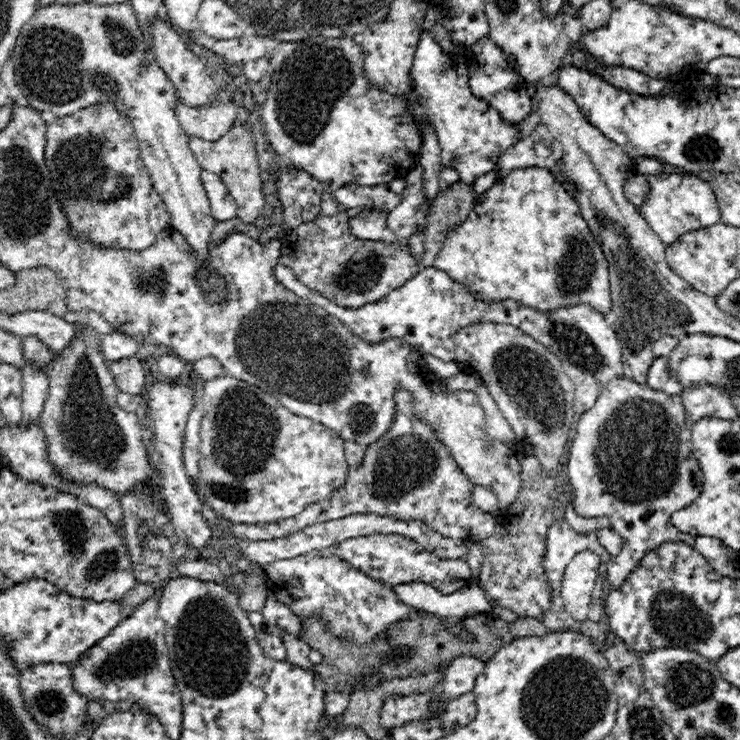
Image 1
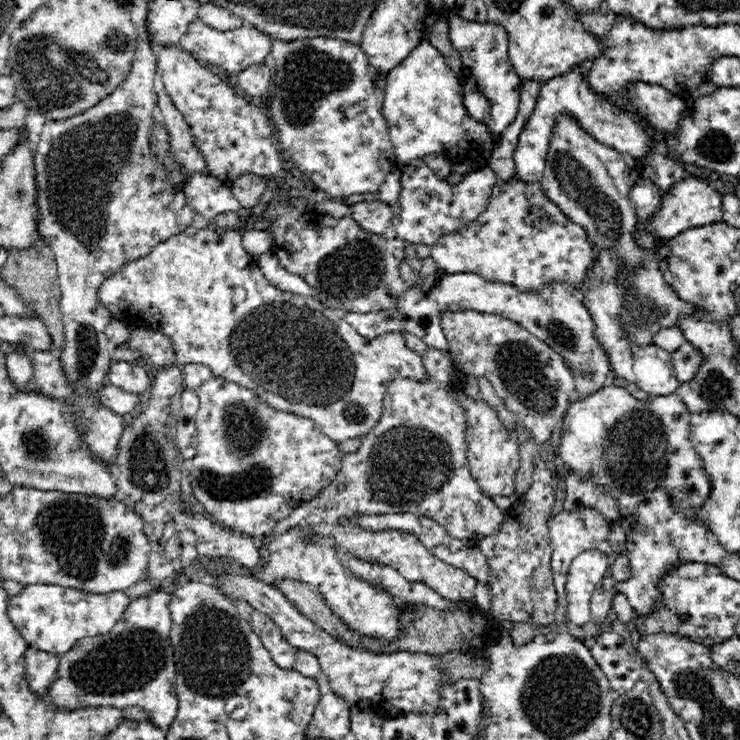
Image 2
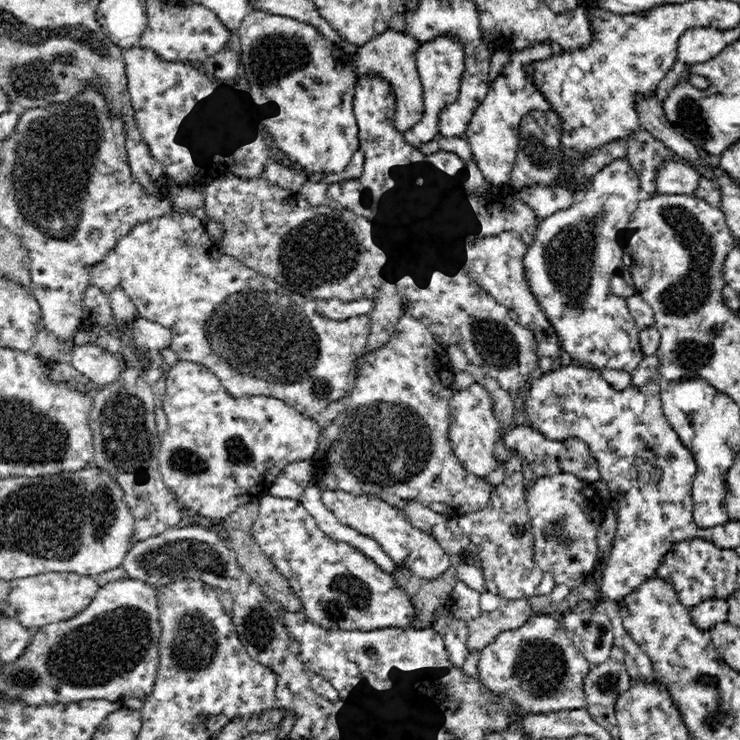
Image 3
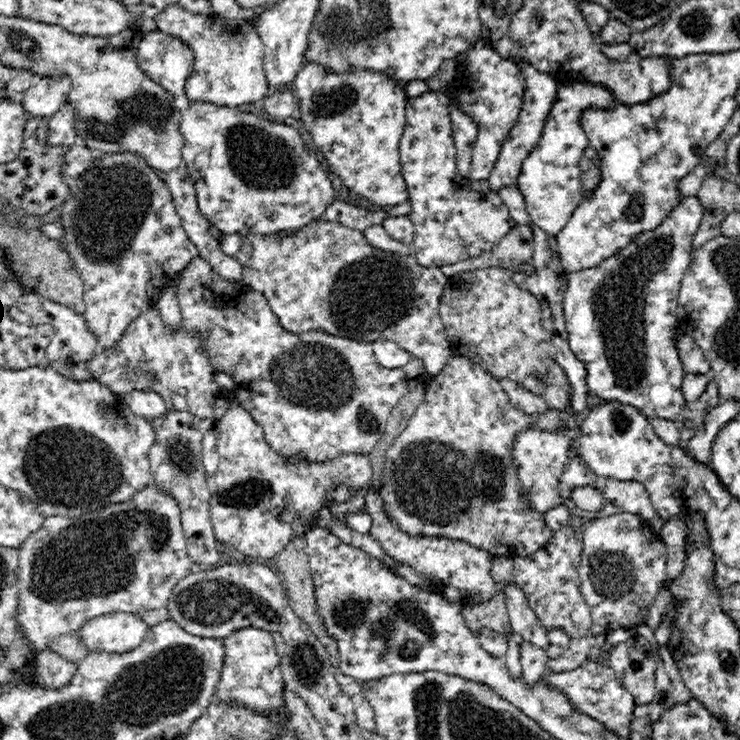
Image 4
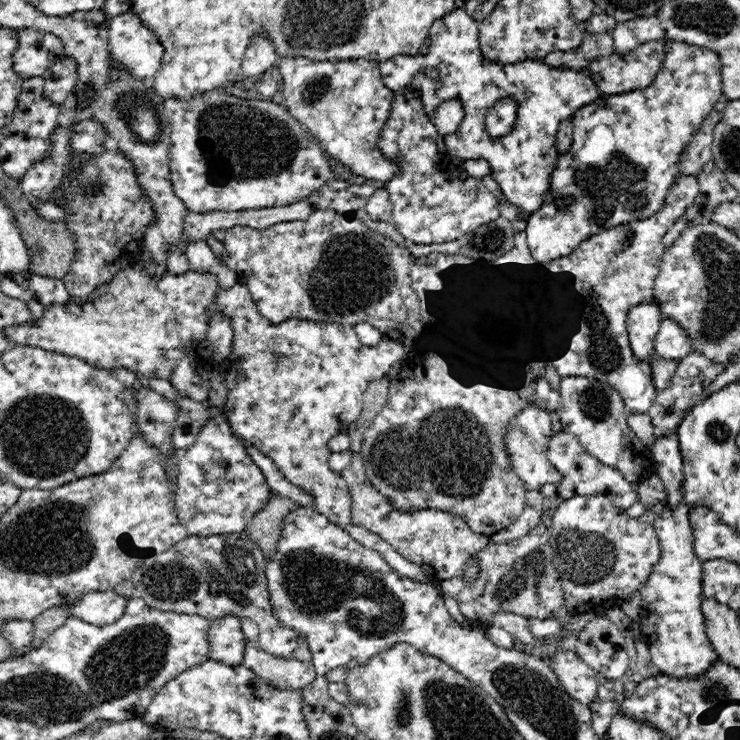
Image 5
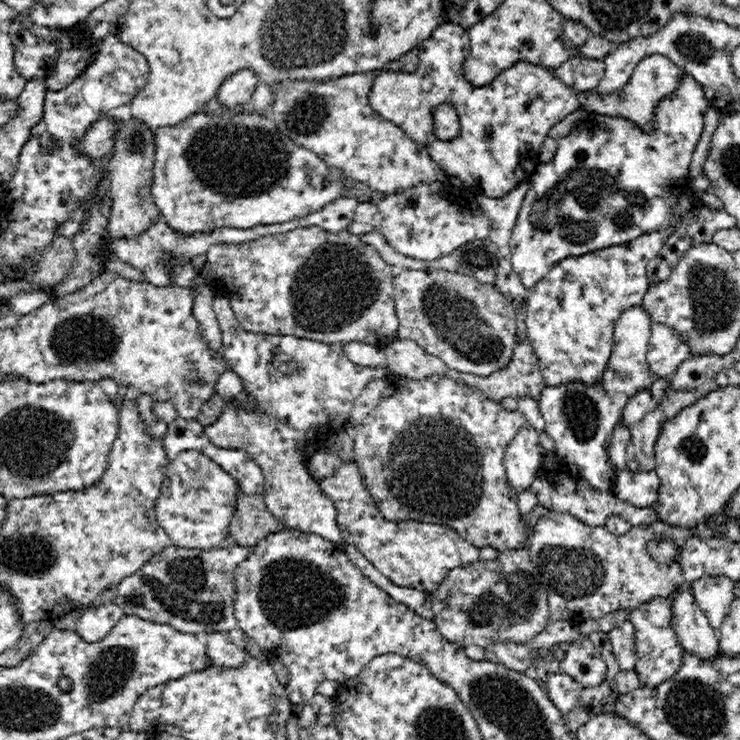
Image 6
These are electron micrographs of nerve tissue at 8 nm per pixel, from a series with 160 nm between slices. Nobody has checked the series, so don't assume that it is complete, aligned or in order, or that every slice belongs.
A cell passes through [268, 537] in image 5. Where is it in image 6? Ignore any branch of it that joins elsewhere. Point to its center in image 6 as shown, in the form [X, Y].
[251, 523]

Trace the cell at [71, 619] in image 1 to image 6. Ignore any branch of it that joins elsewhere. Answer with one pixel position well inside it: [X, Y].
[94, 625]

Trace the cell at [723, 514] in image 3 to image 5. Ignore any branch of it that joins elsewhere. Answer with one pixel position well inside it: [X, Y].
[716, 475]

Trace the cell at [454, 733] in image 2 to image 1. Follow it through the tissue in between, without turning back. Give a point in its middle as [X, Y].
[446, 716]

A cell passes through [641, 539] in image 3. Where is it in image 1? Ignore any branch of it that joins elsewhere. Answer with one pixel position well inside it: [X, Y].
[633, 461]

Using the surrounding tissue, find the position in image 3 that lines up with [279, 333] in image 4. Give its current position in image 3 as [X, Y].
[227, 293]

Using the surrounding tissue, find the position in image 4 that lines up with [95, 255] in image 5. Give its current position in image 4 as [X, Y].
[117, 281]

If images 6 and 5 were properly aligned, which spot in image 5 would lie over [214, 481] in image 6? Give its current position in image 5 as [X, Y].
[230, 469]

